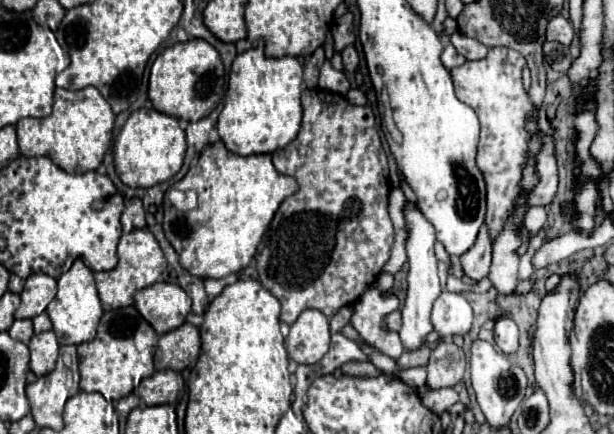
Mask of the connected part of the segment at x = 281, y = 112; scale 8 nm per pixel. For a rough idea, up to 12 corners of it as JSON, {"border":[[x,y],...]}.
{"border":[[263,42],[231,66],[217,122],[239,156],[297,136],[303,66]]}

